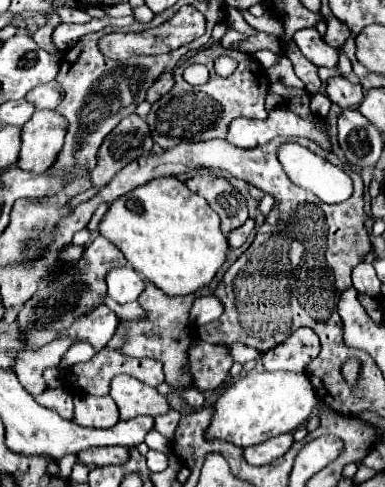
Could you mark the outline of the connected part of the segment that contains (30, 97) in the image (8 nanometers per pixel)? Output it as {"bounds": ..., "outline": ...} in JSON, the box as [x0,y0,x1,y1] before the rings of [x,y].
{"bounds":[25,82,63,110],"outline":[[[47,82],[47,84],[41,84],[41,86],[33,88],[31,92],[27,92],[25,100],[35,104],[37,110],[55,110],[59,106],[59,102],[63,100],[63,90],[57,82]]]}

